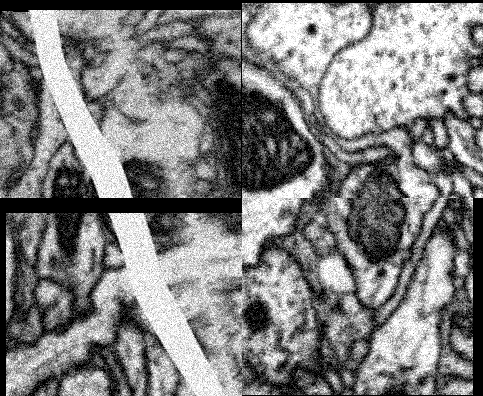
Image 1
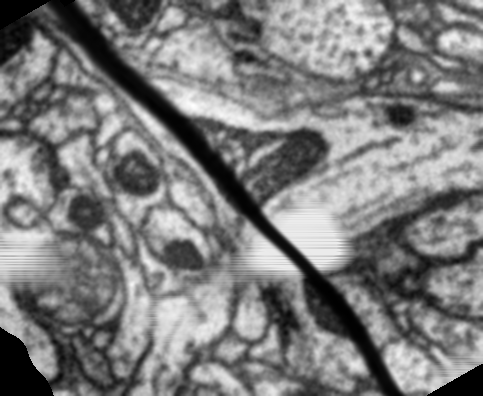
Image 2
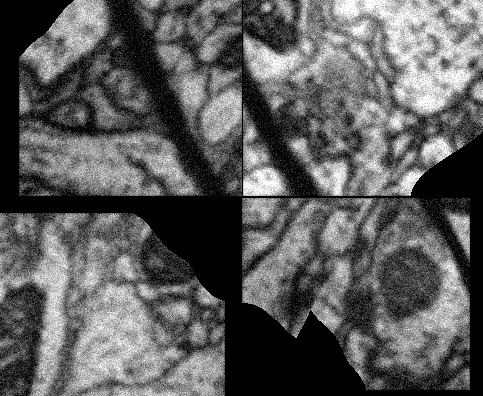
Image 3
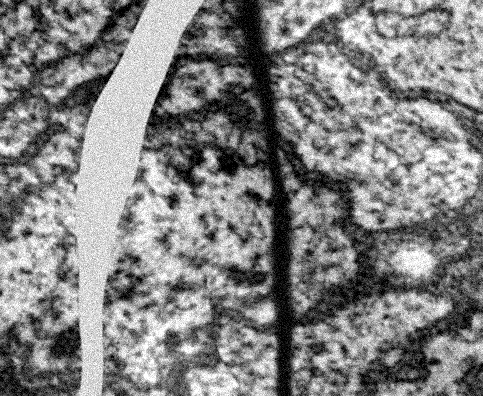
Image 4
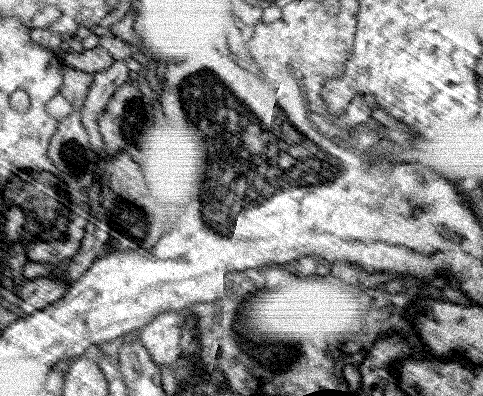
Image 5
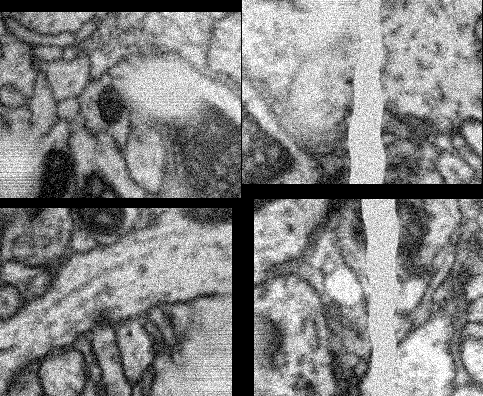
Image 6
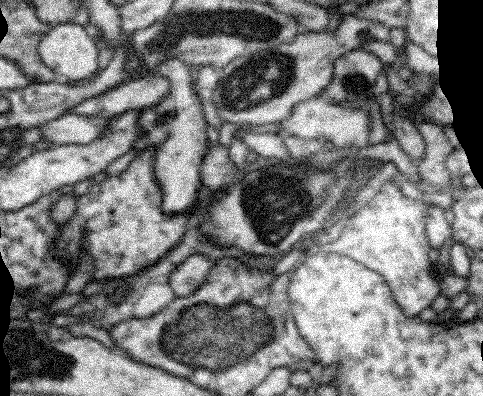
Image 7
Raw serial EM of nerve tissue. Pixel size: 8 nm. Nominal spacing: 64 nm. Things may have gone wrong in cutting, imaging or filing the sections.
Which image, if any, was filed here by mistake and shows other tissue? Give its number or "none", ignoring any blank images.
4

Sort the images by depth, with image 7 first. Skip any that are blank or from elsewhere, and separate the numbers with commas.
7, 1, 6, 3, 5, 2

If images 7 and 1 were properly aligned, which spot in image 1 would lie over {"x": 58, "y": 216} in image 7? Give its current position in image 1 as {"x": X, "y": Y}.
{"x": 246, "y": 368}

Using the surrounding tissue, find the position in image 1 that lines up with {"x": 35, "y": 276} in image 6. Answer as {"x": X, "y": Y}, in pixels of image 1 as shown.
{"x": 67, "y": 292}

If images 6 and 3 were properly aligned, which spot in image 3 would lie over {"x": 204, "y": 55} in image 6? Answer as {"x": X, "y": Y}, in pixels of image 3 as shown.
{"x": 78, "y": 293}

